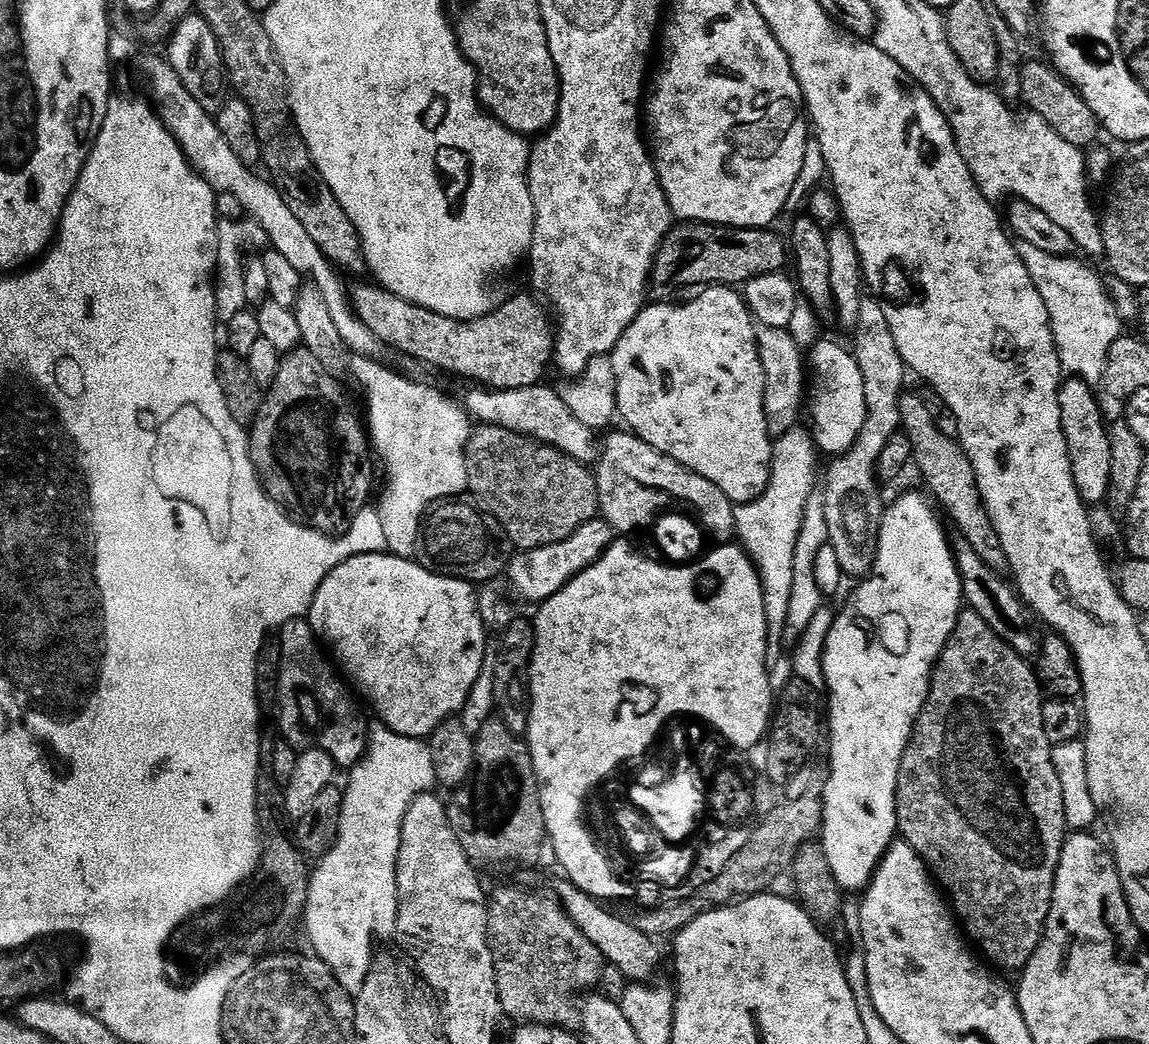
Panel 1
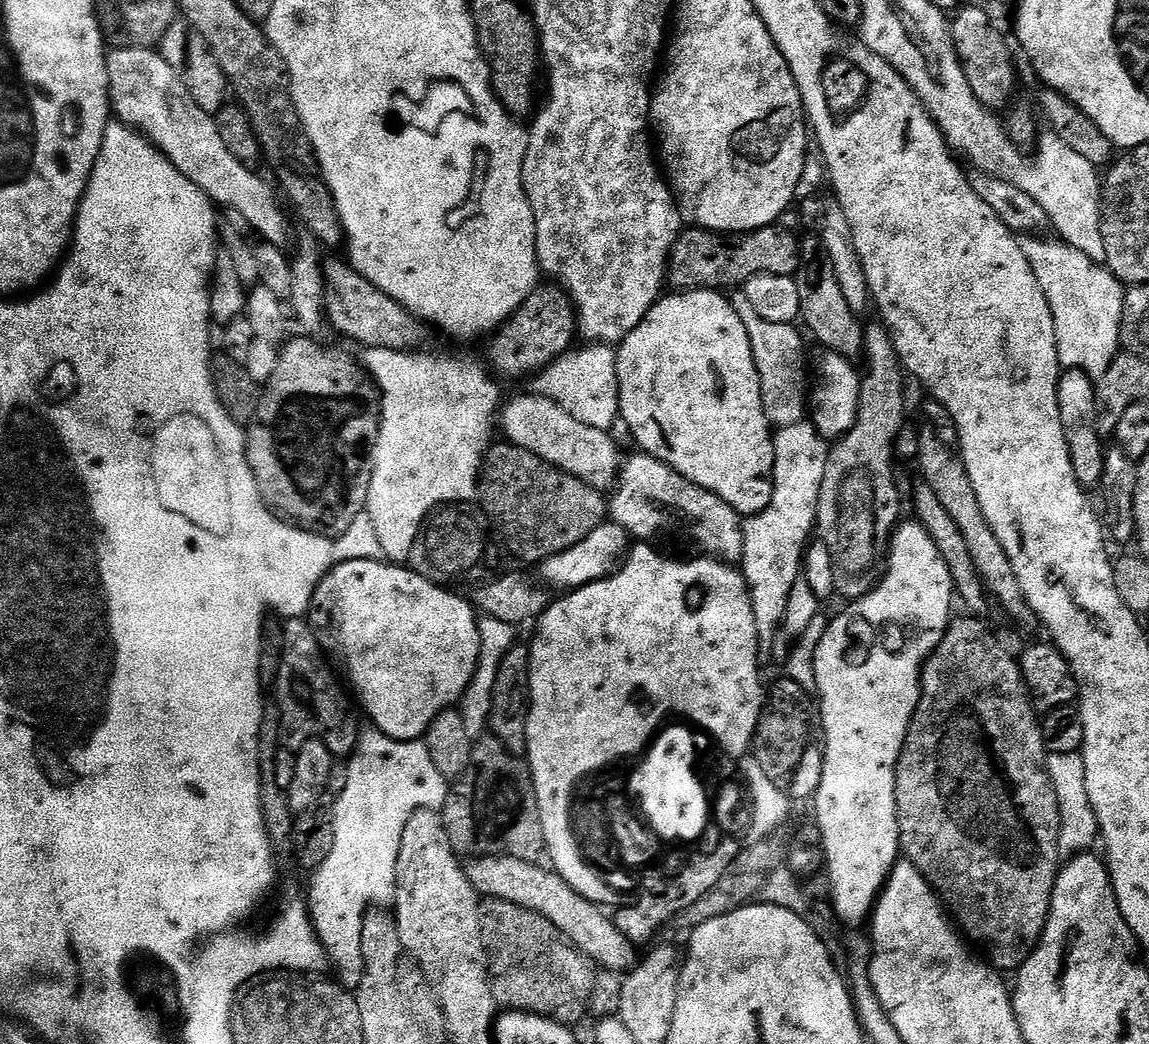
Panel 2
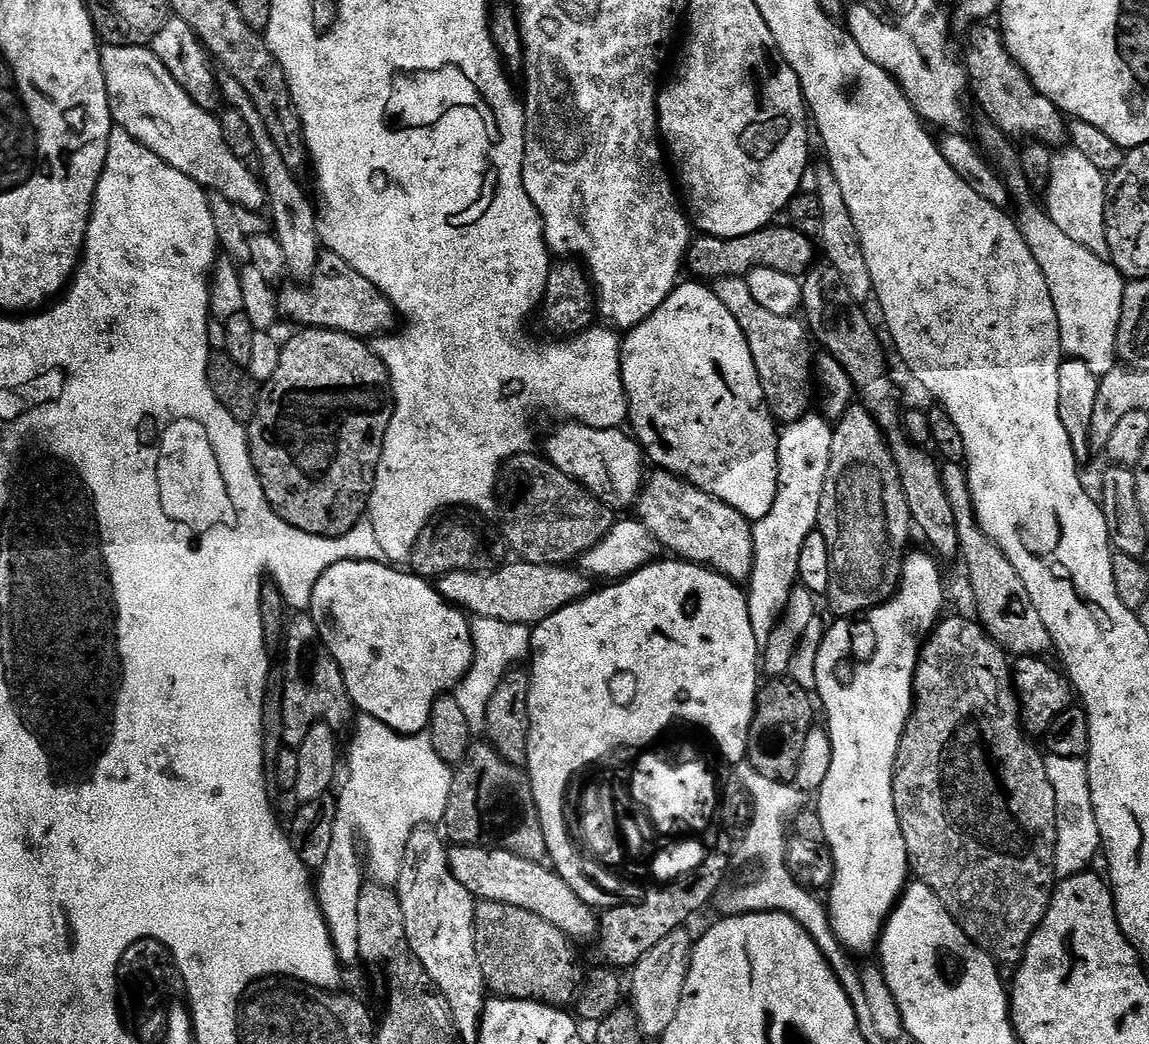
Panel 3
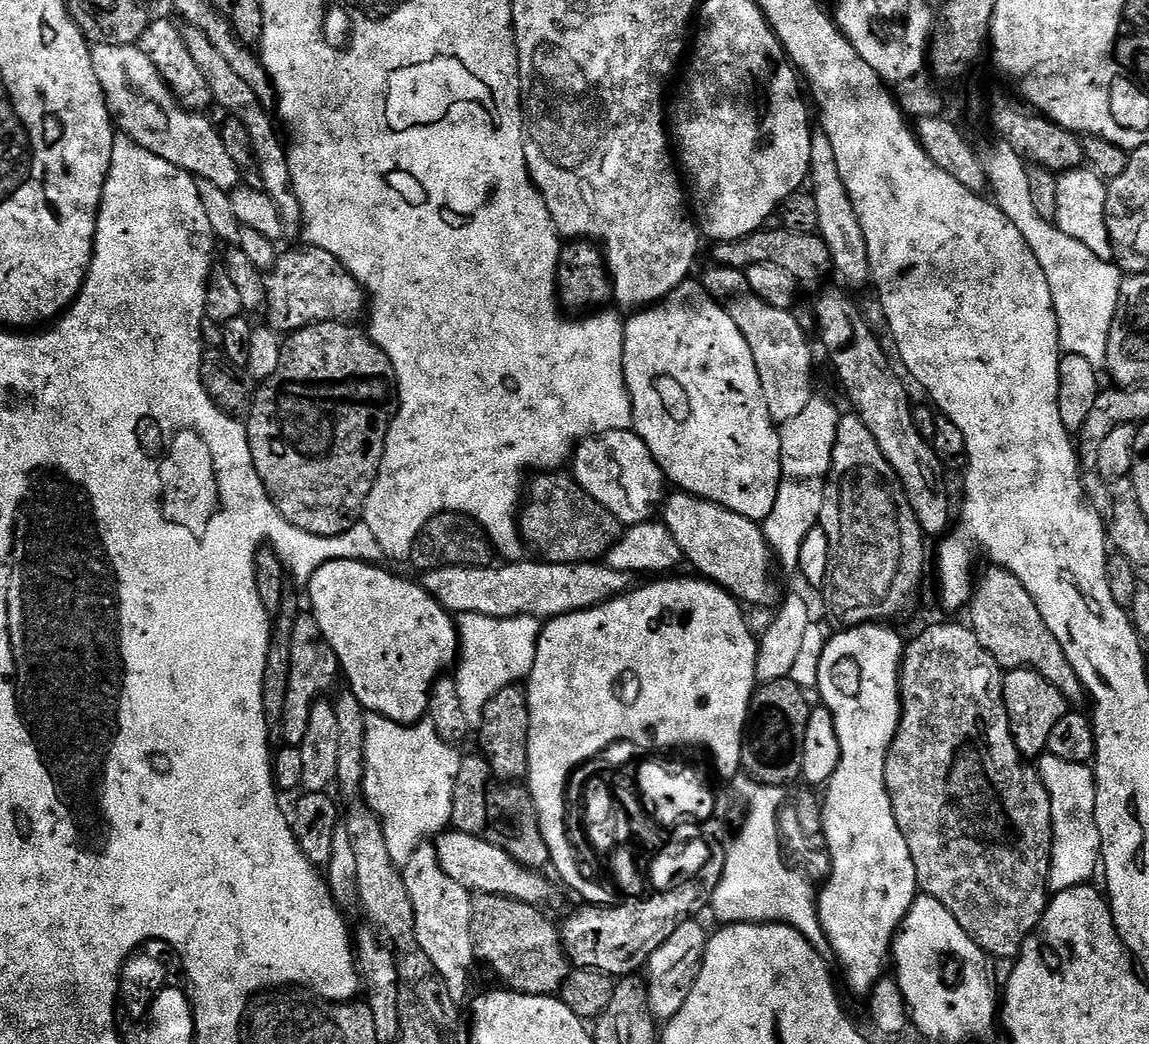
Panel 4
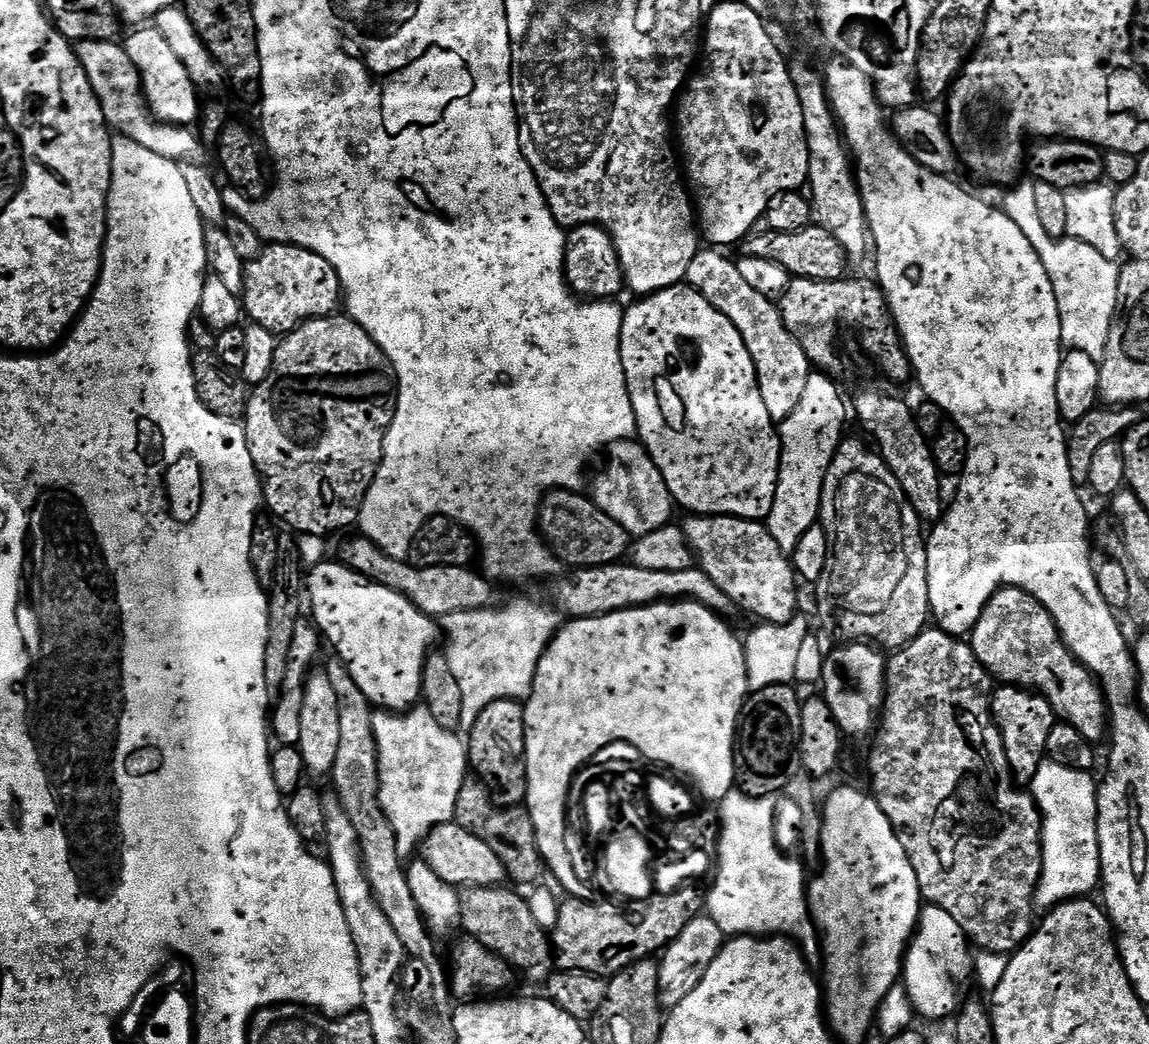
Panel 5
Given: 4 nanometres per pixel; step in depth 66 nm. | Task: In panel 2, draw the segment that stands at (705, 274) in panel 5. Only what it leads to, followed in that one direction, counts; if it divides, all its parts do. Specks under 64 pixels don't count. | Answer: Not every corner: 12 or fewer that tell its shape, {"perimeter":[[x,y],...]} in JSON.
{"perimeter":[[739,313],[769,425],[801,423],[810,368],[799,327]]}

